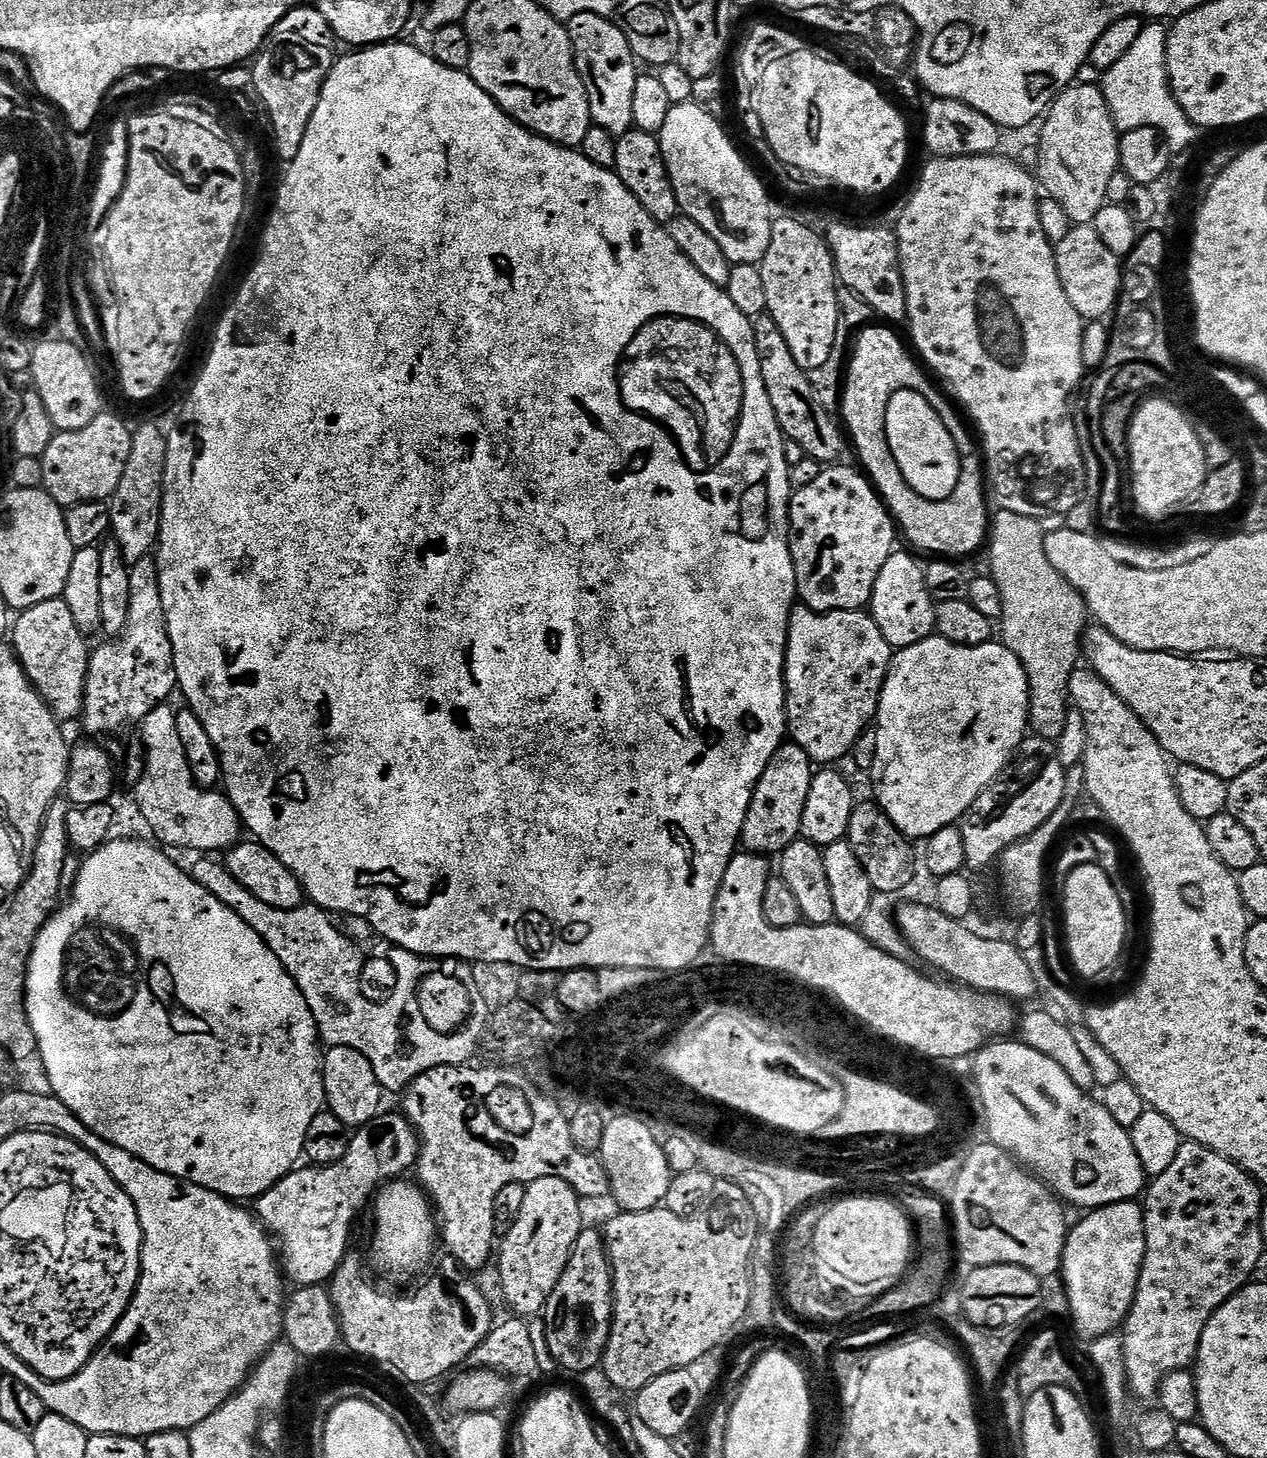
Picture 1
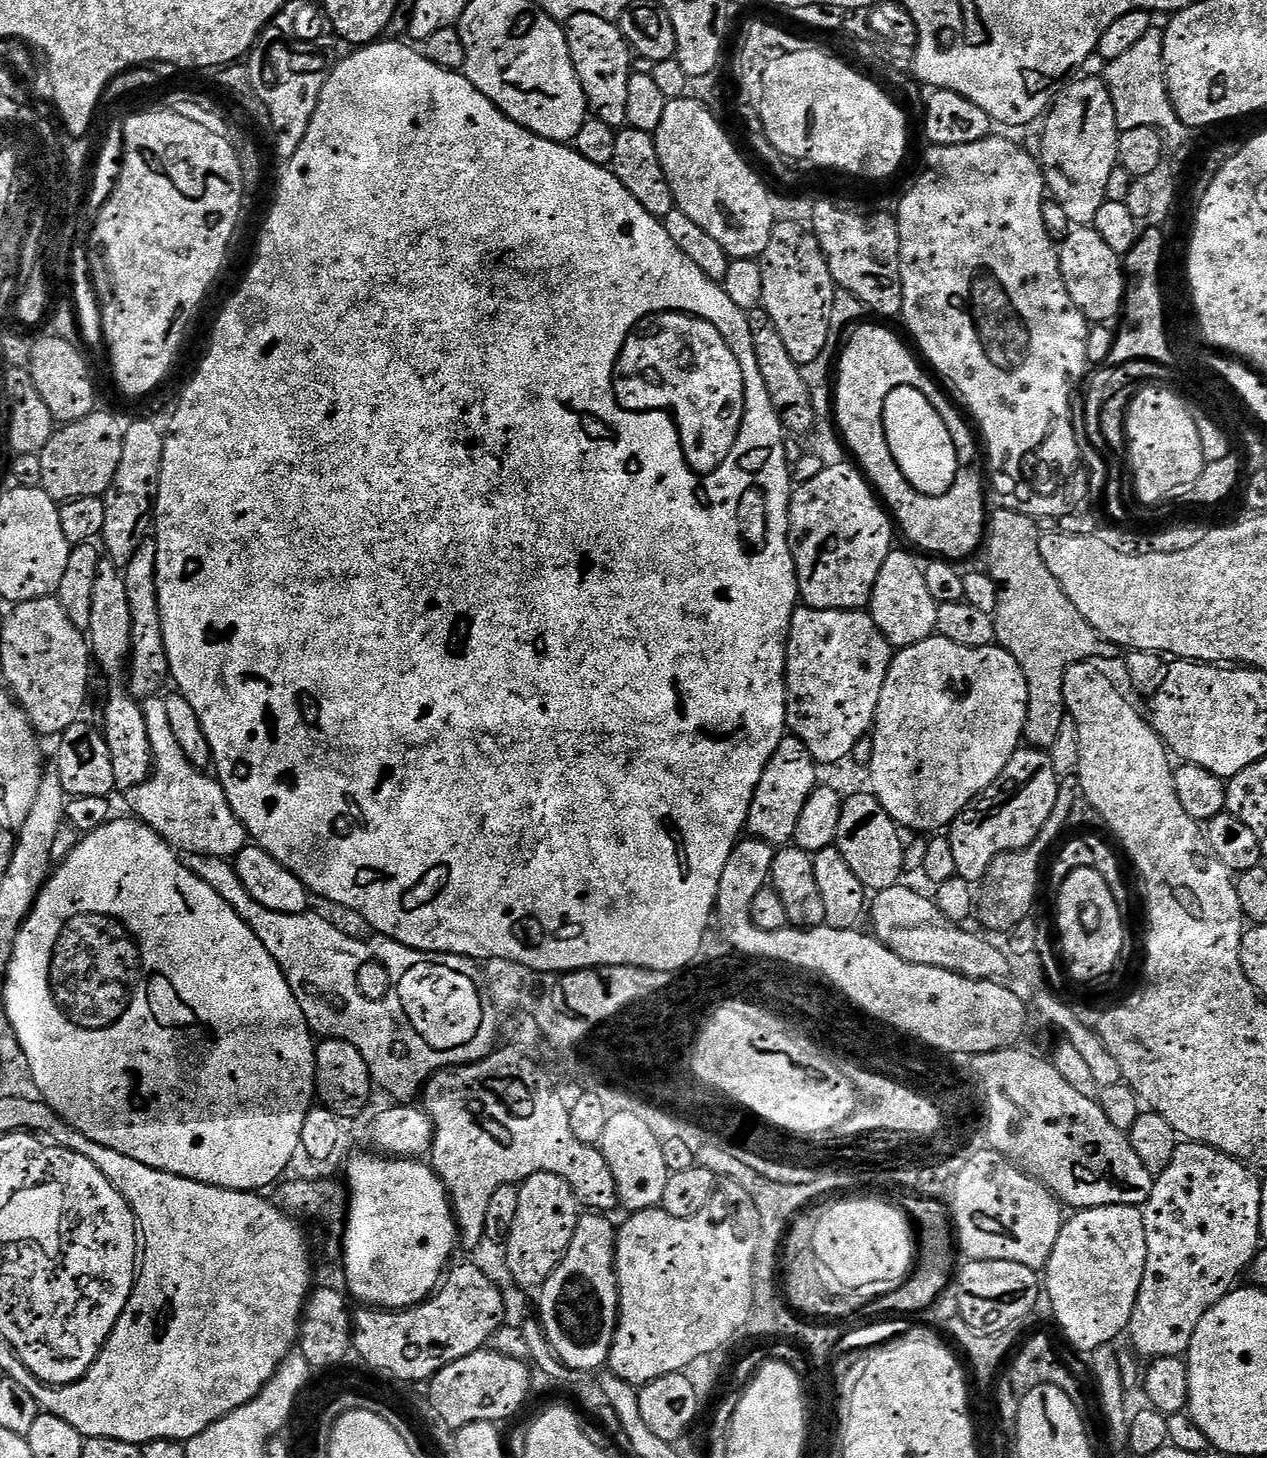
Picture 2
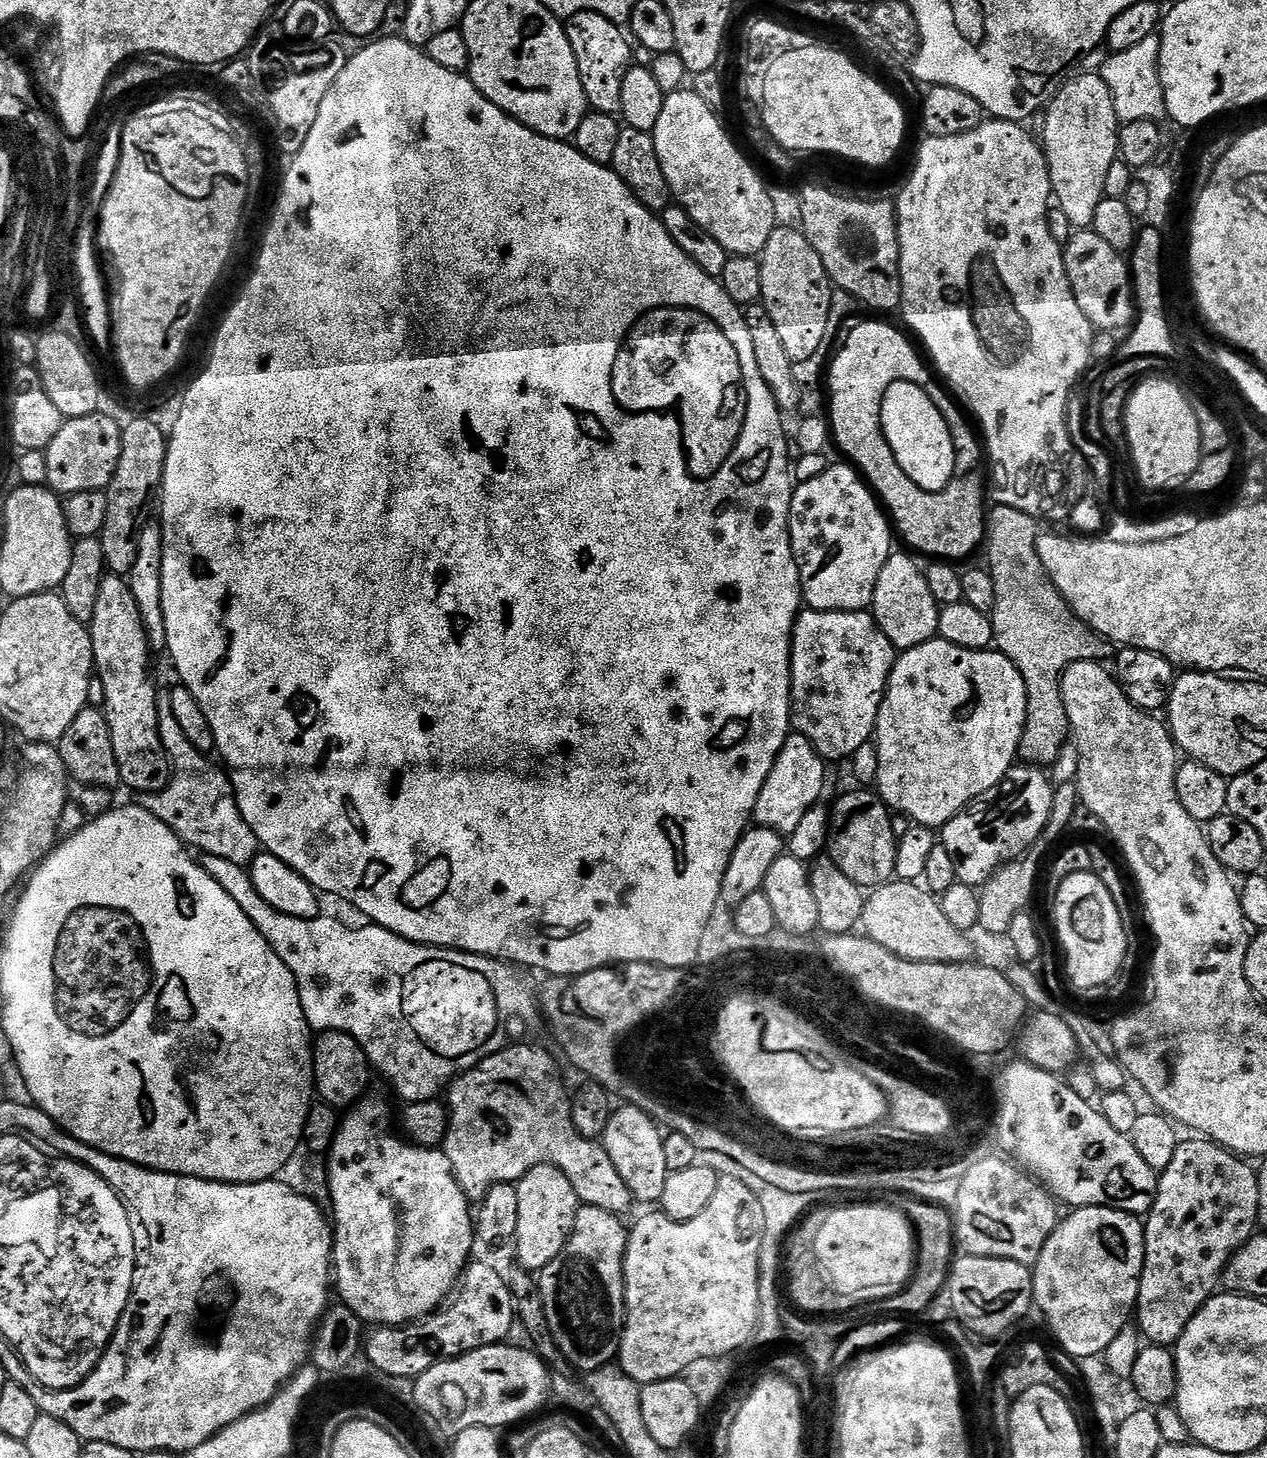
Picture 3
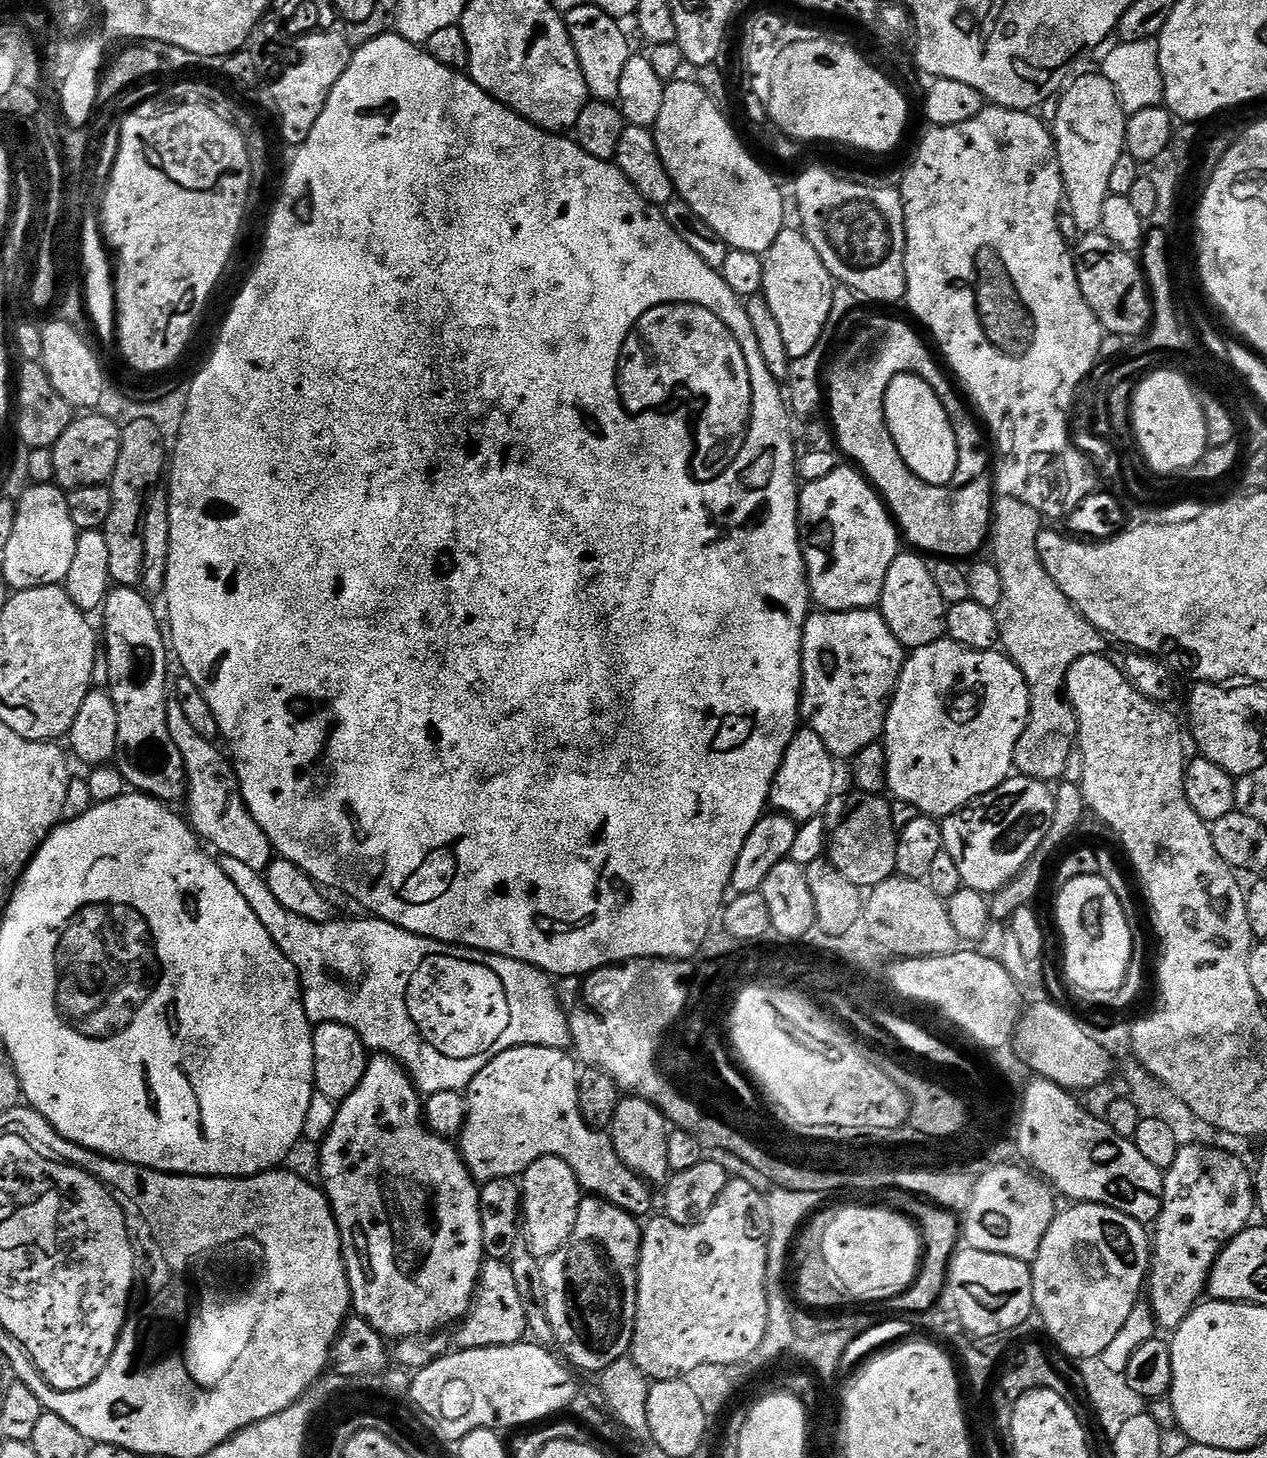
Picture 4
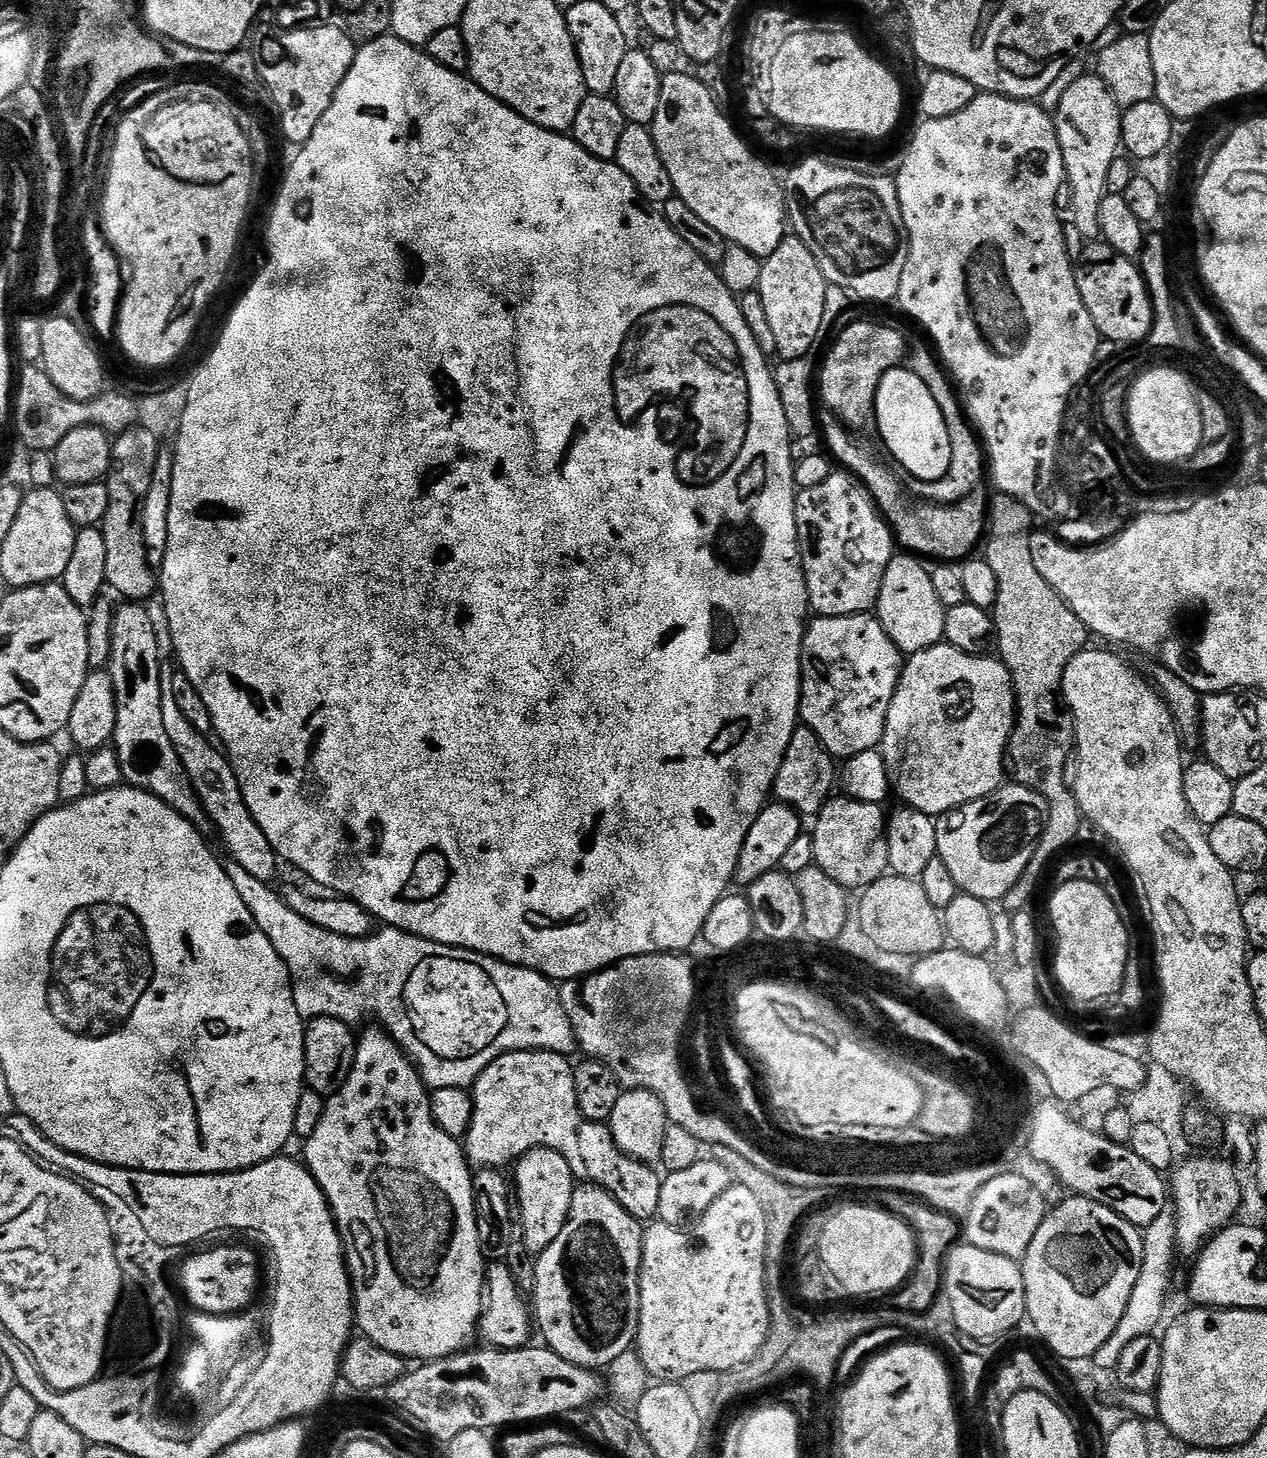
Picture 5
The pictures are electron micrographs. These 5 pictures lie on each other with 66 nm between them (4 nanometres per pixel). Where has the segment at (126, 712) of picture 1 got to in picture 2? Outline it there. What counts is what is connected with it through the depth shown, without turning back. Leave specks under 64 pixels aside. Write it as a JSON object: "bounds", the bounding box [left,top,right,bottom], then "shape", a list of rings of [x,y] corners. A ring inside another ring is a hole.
{"bounds":[123,542,170,698],"shape":[[[145,542],[140,545],[138,554],[123,569],[126,582],[126,594],[130,594],[132,611],[132,655],[130,657],[131,691],[140,698],[152,698],[170,676],[164,627],[160,621],[160,603],[158,602],[158,580],[156,579],[156,546]]]}

